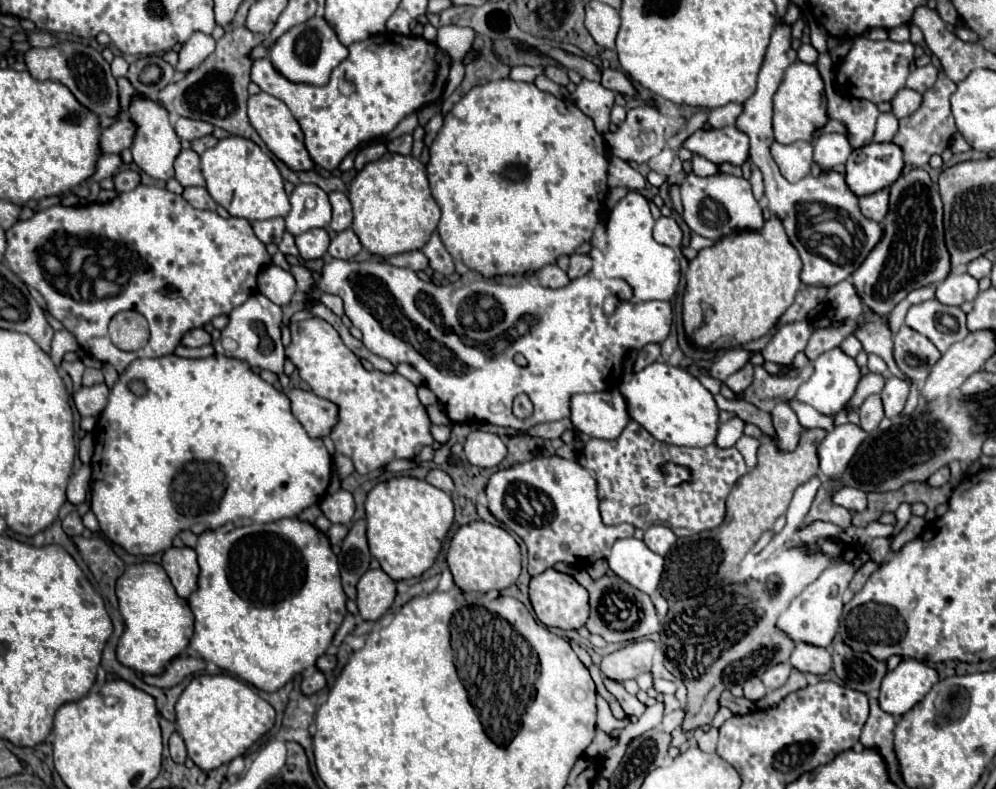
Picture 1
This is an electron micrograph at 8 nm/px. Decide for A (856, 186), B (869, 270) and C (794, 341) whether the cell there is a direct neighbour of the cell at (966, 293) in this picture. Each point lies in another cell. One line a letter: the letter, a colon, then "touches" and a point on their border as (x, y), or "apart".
A: apart
B: touches (943, 278)
C: apart

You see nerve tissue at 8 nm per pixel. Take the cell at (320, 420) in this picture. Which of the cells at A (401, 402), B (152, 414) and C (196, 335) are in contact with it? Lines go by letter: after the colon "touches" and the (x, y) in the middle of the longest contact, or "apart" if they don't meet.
A: touches (329, 401)
B: touches (297, 418)
C: apart

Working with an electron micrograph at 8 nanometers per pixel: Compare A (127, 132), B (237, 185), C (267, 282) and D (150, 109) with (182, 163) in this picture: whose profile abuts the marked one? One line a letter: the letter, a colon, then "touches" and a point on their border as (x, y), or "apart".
A: apart
B: touches (201, 171)
C: apart
D: touches (174, 161)

